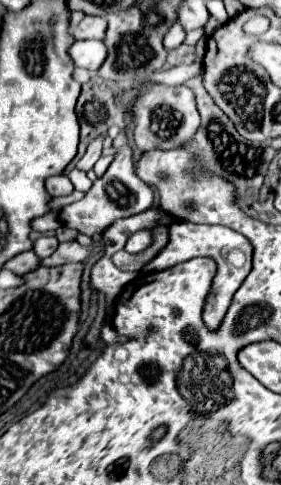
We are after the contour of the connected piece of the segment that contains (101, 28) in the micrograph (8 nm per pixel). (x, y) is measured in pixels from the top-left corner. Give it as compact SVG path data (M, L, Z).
M84 16L84 20L74 28L74 40L104 40L106 18L104 16Z

